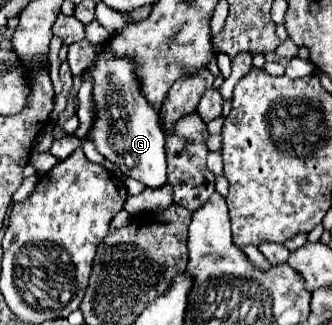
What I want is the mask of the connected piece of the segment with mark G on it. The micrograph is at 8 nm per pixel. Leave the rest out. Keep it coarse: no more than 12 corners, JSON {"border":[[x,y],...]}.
{"border":[[95,55],[85,135],[123,175],[167,183],[159,111],[133,59]]}

